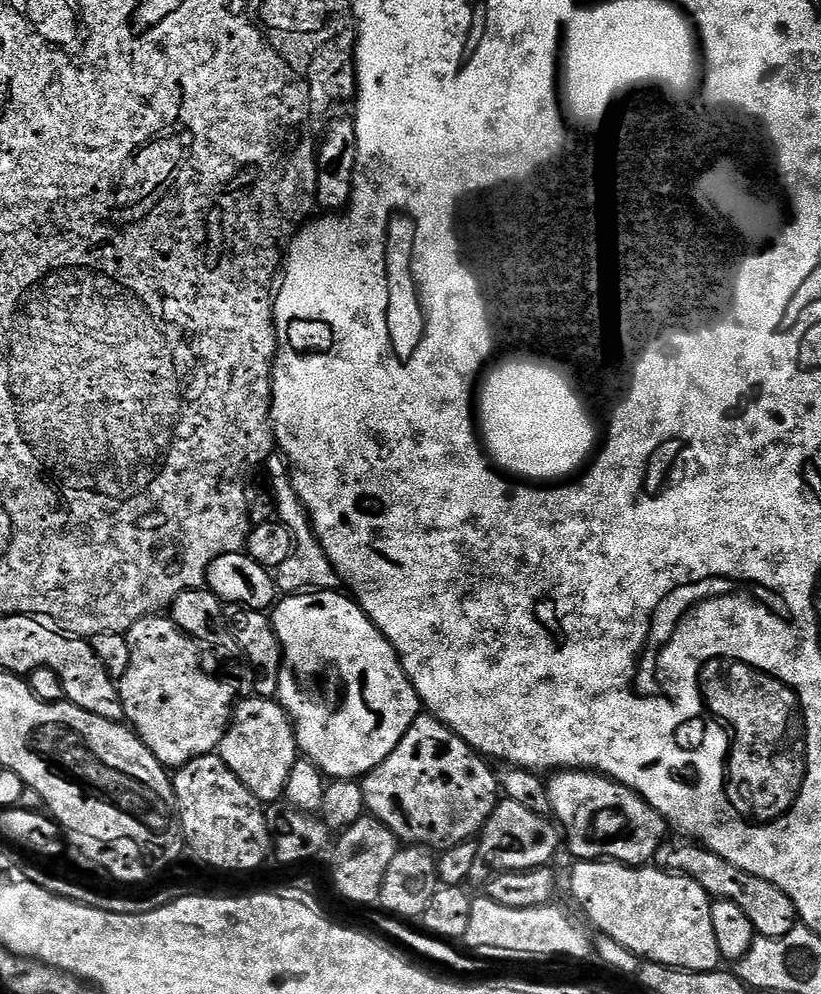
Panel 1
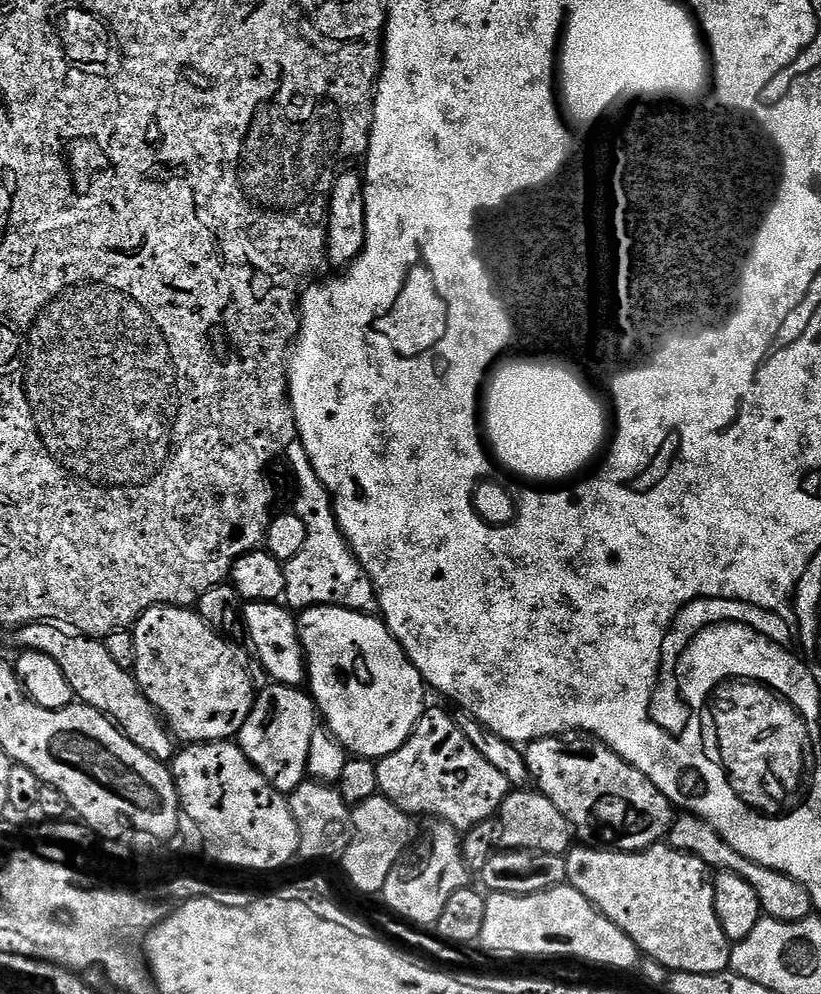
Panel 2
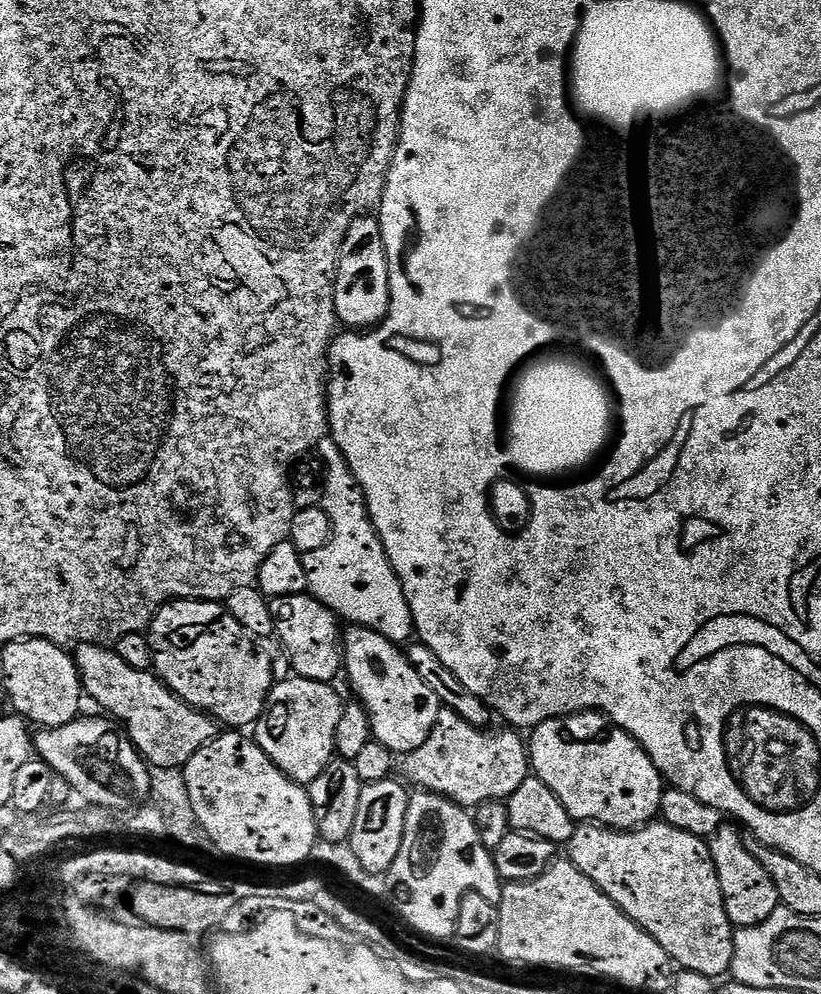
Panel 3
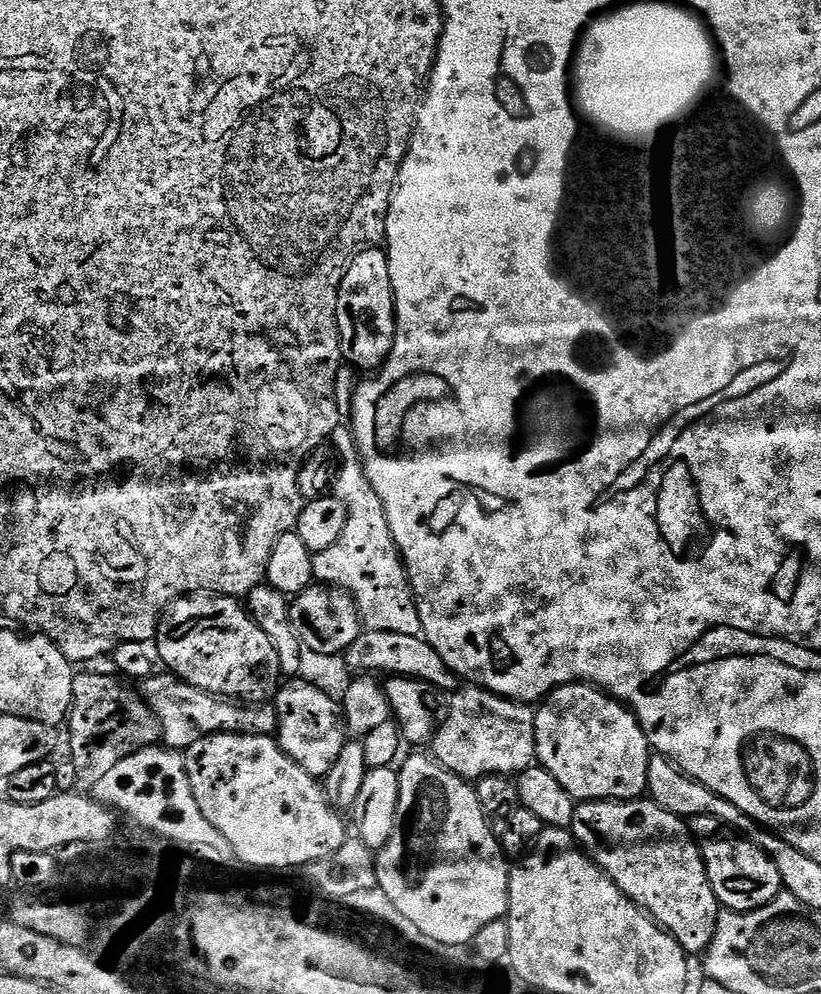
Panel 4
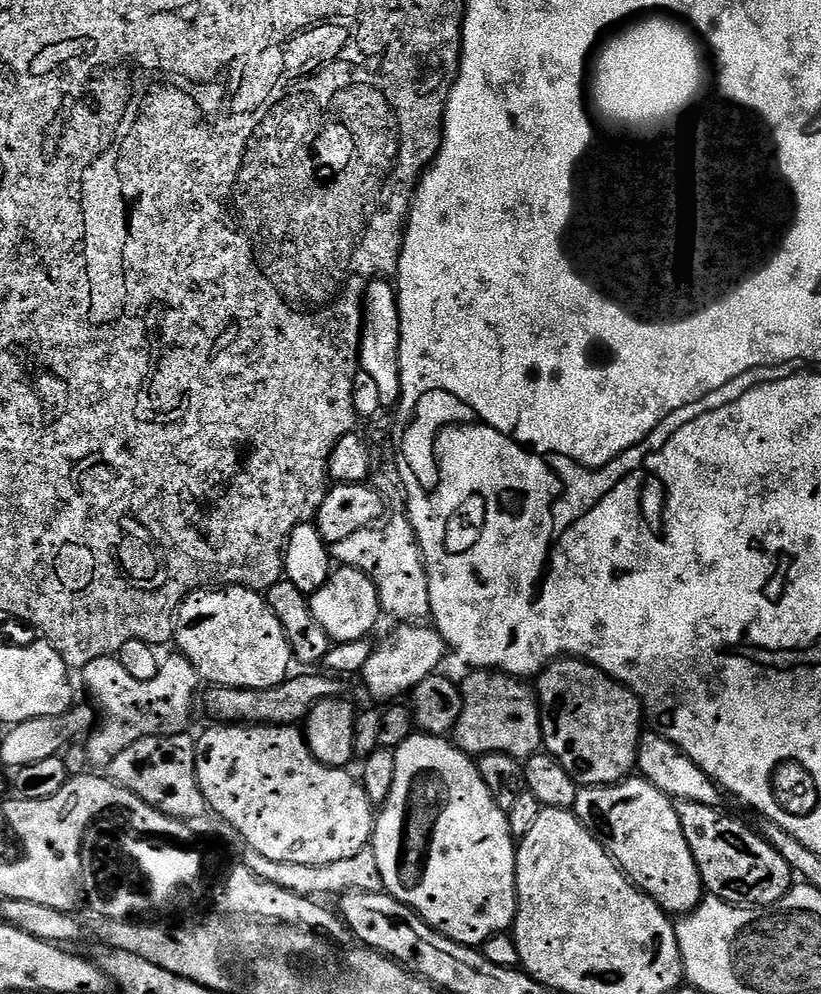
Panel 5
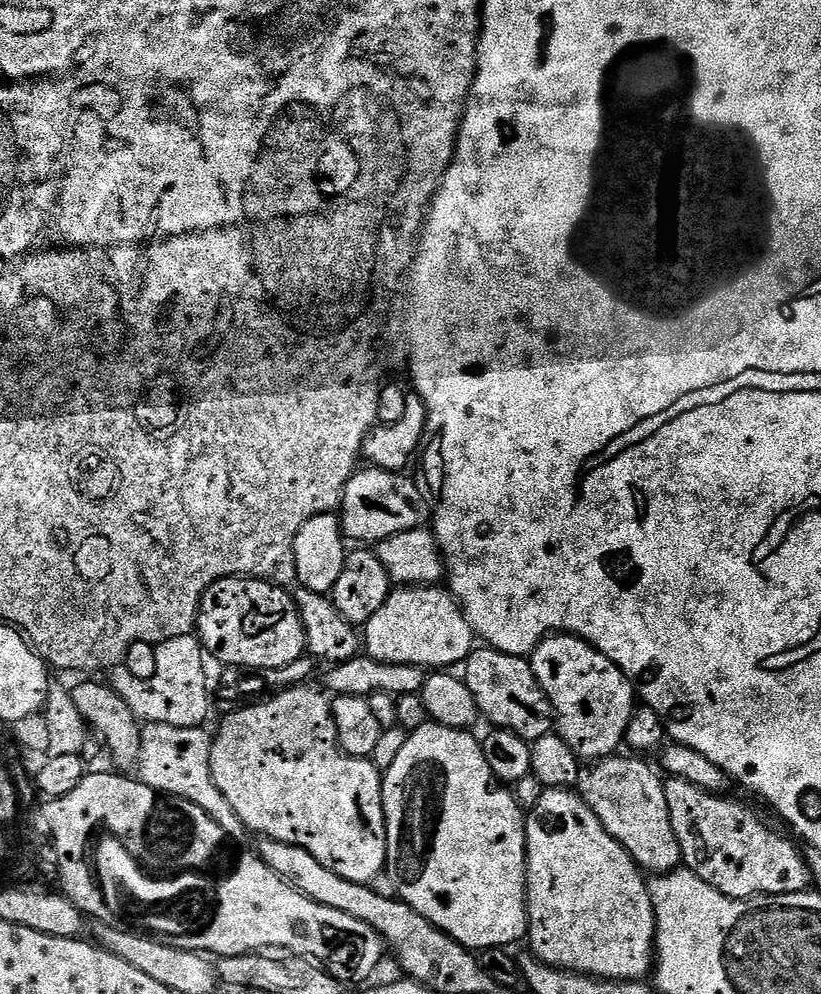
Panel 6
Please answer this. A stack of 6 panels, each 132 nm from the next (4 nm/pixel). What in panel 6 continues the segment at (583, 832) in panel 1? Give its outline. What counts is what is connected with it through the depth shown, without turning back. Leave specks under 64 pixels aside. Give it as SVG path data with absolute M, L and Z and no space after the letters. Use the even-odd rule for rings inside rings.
M553 634L547 636L535 650L530 654L530 663L534 674L538 678L538 682L542 686L542 690L546 694L546 698L552 703L554 713L554 728L560 737L566 742L566 746L570 746L570 750L574 750L574 754L579 756L581 761L595 762L597 760L606 760L609 756L617 755L621 751L624 744L624 735L630 726L632 716L638 707L638 693L635 684L626 678L626 674L618 666L614 666L614 662L610 662L610 658L606 658L606 654L602 654L593 644L588 644L579 636L570 636L567 634Z

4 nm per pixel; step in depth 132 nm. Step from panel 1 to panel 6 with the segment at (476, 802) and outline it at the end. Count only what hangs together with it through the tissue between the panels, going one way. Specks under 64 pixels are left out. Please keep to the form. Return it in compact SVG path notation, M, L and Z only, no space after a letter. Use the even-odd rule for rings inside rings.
M473 647L462 668L462 679L478 702L480 715L497 729L518 734L526 741L549 735L554 728L552 703L546 698L531 663L523 656L511 656L496 648Z

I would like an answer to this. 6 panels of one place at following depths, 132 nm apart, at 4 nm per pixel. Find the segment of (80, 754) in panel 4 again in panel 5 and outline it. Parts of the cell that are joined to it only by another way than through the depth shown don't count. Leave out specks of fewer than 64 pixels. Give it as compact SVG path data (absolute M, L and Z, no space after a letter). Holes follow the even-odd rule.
M178 652L163 659L158 674L150 682L131 677L116 656L94 658L80 670L80 676L104 712L104 724L85 741L89 765L98 770L107 769L118 754L142 738L173 736L187 731L194 712L194 700L198 698L198 686L202 684L193 664Z

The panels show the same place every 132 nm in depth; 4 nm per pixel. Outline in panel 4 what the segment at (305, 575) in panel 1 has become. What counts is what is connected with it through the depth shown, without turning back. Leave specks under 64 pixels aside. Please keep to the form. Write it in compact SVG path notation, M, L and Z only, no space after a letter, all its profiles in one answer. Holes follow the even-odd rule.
M341 422L337 428L331 434L330 444L335 449L335 455L338 460L341 460L341 464L338 464L338 471L334 483L334 494L341 502L346 506L348 510L348 521L346 522L346 530L342 530L342 538L338 538L338 542L334 542L334 546L330 546L330 550L322 550L315 553L312 557L312 575L321 584L330 584L334 588L340 588L344 592L348 592L356 600L356 609L360 612L360 618L363 627L370 632L389 632L390 634L410 634L411 636L419 636L422 633L422 618L420 617L420 611L416 605L416 596L412 592L412 584L408 581L408 570L404 567L404 558L400 555L398 546L394 542L394 534L390 534L390 522L386 516L386 510L384 509L384 503L382 498L378 496L378 490L371 485L371 480L368 477L367 470L365 468L364 459L360 453L360 447L357 444L356 436L352 433L351 427L347 423Z

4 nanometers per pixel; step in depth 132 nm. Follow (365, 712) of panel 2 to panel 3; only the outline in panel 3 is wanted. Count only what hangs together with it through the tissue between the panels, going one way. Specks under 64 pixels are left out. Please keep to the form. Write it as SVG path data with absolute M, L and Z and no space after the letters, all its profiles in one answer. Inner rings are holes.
M349 627L342 636L342 668L346 676L348 672L348 680L356 691L355 699L370 718L372 740L375 743L386 746L394 754L407 754L418 750L418 746L426 742L440 717L442 705L438 694L434 694L434 690L422 682L418 670L414 670L407 655L397 645L369 628Z

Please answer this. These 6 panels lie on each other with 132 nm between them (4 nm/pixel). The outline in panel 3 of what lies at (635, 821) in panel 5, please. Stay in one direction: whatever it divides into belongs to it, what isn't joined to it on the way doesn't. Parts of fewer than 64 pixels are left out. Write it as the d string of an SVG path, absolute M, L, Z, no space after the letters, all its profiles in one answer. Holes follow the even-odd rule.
M584 822L574 830L574 834L566 845L566 851L568 851L566 852L567 859L571 860L574 866L578 866L578 870L582 874L586 874L586 878L590 878L590 882L594 882L594 886L598 886L598 890L602 890L602 894L606 894L606 898L610 898L610 902L614 902L614 906L618 906L622 910L622 914L629 916L642 931L650 934L650 938L654 938L654 942L658 942L658 946L662 946L662 950L666 950L668 959L673 965L686 971L696 971L698 974L711 978L727 977L731 973L732 959L734 958L734 926L726 914L722 890L718 886L718 874L712 861L712 849L707 839L694 834L686 834L684 830L674 830L674 826L663 822L645 824L644 827L635 830L602 828L598 824Z

